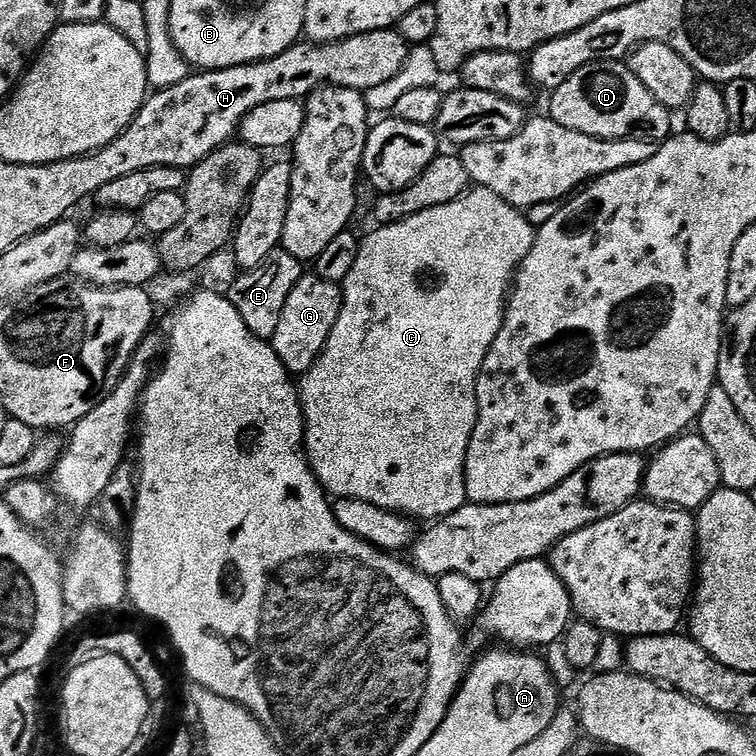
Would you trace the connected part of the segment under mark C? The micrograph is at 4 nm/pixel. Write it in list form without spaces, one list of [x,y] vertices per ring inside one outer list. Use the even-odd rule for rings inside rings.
[[[475,186],[469,187],[468,191],[454,202],[446,202],[446,206],[434,206],[430,210],[422,210],[422,214],[414,214],[393,224],[381,224],[373,229],[368,237],[365,235],[361,239],[358,258],[354,261],[350,274],[346,274],[344,279],[342,285],[344,297],[338,322],[334,322],[334,330],[330,330],[330,338],[326,338],[326,346],[314,362],[314,366],[310,366],[310,370],[303,373],[298,380],[300,409],[304,412],[304,455],[308,458],[312,473],[318,478],[318,482],[329,497],[358,498],[362,502],[374,502],[374,506],[382,506],[386,510],[415,518],[417,521],[420,519],[428,520],[424,522],[439,522],[445,516],[463,508],[468,500],[464,481],[464,463],[466,450],[470,446],[472,431],[478,418],[476,397],[478,374],[482,370],[482,362],[494,338],[498,338],[498,330],[504,321],[506,297],[510,285],[516,269],[534,246],[537,229],[533,228],[521,209],[498,198],[494,190]],[[427,272],[436,275],[437,284],[433,288],[424,285],[423,276]]]

